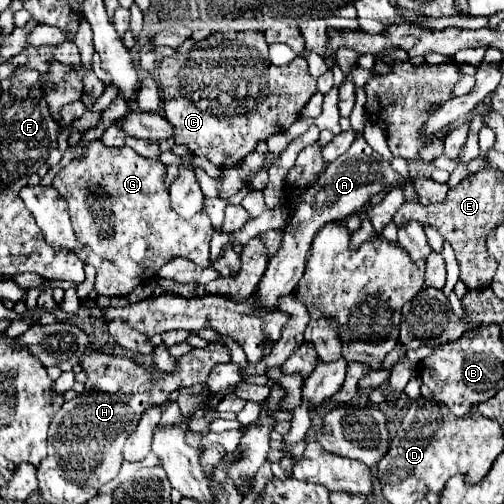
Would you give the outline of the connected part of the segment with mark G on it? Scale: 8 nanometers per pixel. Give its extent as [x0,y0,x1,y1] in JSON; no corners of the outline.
[53,140,215,298]

